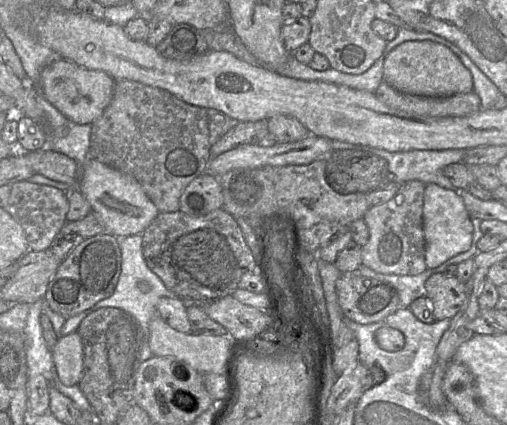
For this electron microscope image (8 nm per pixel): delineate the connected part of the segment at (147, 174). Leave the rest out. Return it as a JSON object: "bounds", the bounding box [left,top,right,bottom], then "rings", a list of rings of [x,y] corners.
{"bounds":[86,79,210,213],"rings":[[[118,79],[115,80],[113,96],[105,108],[103,114],[91,123],[91,133],[90,133],[90,145],[88,152],[86,154],[87,160],[97,160],[105,165],[108,165],[114,169],[117,169],[123,173],[133,176],[141,185],[145,194],[153,202],[153,204],[158,209],[159,213],[171,213],[176,212],[180,209],[180,196],[188,186],[188,184],[194,180],[199,175],[203,174],[210,158],[210,141],[209,141],[209,129],[208,129],[208,108],[202,108],[195,105],[188,104],[183,100],[177,98],[172,93],[149,85],[139,83],[137,81]]]}

